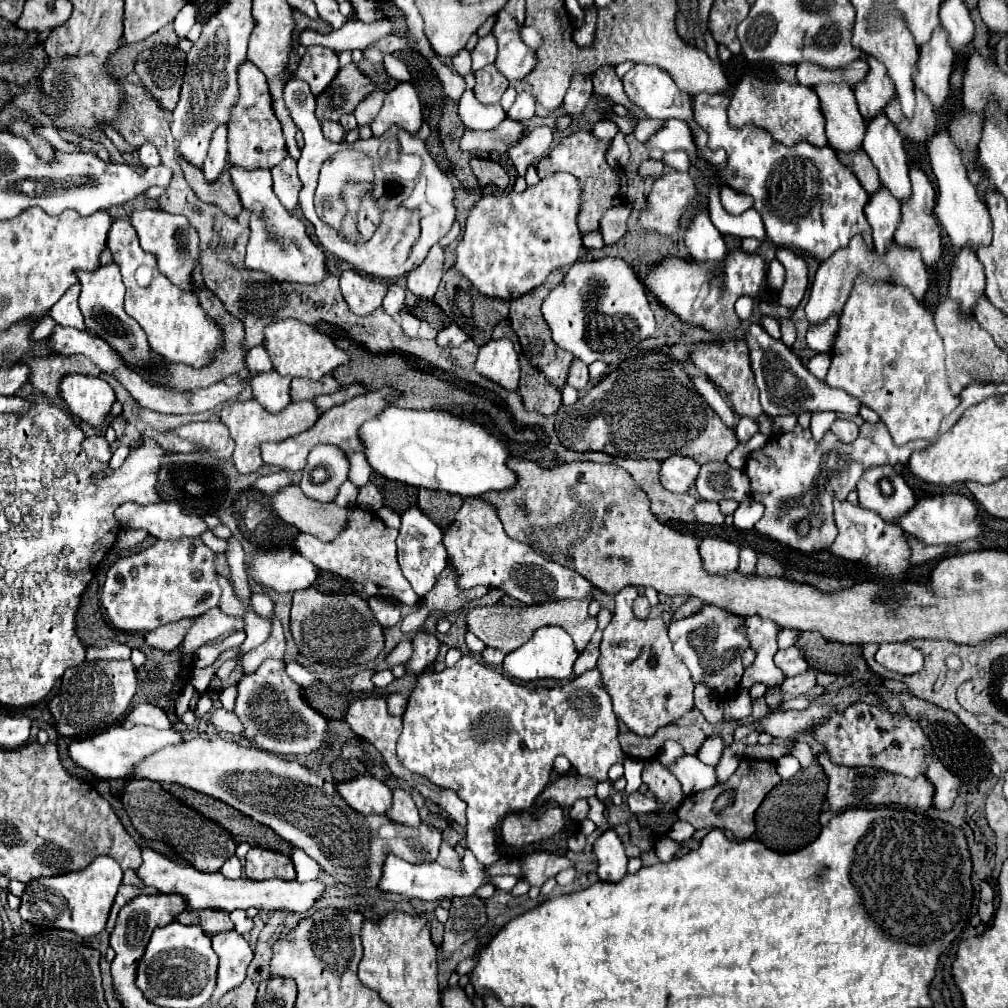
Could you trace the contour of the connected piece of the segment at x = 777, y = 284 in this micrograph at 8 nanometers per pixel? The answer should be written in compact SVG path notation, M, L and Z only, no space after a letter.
M775 258L772 262L768 264L767 267L767 284L771 290L781 290L785 282L785 270L783 270L783 265Z

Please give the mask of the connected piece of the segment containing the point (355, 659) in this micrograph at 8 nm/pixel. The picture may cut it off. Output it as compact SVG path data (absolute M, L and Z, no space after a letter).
M315 588L297 590L291 606L291 634L299 654L333 668L365 666L383 650L383 628L359 594L323 594Z

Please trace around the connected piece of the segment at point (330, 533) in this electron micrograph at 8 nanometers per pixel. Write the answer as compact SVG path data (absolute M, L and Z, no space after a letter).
M287 484L283 486L279 492L275 492L271 496L271 508L275 510L275 514L287 522L287 524L293 524L295 528L299 528L301 532L307 532L307 534L313 534L315 538L319 540L333 540L343 528L345 528L345 522L347 522L347 510L345 508L339 508L335 506L333 502L325 504L325 502L317 502L317 500L309 500L301 488L297 484Z

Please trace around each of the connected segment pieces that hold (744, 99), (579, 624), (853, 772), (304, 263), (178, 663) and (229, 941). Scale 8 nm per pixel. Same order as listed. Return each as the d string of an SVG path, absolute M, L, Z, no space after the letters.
M745 76L737 88L731 94L731 106L729 106L729 124L733 128L743 128L745 124L753 124L759 128L765 128L771 132L773 140L795 146L797 142L811 142L815 146L827 146L825 136L825 116L819 106L819 98L815 90L803 88L799 84L787 84L787 82L771 82L765 84L757 80L755 76Z
M559 600L559 602L549 602L549 604L541 604L541 606L503 606L503 604L495 604L495 606L483 606L483 608L475 608L467 612L467 624L469 630L481 638L485 642L485 646L497 648L501 652L507 654L509 646L523 646L531 634L537 628L543 626L561 626L565 628L565 632L573 638L575 646L579 652L585 650L585 646L589 644L593 632L597 630L597 620L589 616L587 612L587 602L585 600Z
M827 754L817 756L817 762L825 770L825 776L829 778L829 790L827 790L827 804L833 812L841 812L845 808L883 808L883 806L903 806L909 810L929 810L933 806L935 798L935 786L923 778L917 776L915 780L909 780L905 776L889 774L885 770L877 768L849 768L849 766L837 766L829 760Z
M227 162L227 172L233 178L233 184L241 196L241 204L251 212L251 238L247 244L247 258L245 264L253 270L263 270L277 280L289 282L303 282L303 284L317 284L325 276L325 252L319 250L305 232L305 224L289 214L279 198L273 192L271 172L269 170L245 170L233 168Z
M145 644L145 648L141 648L147 656L147 662L137 670L137 680L139 680L139 690L133 698L133 702L153 702L159 708L165 708L169 720L175 724L177 716L175 716L175 708L173 708L173 700L175 696L189 684L189 676L195 668L195 656L193 654L185 654L181 650L157 650Z
M235 930L213 936L213 950L219 956L219 968L211 1004L217 1004L229 990L245 982L247 966L253 960L253 950L249 948L249 942Z

